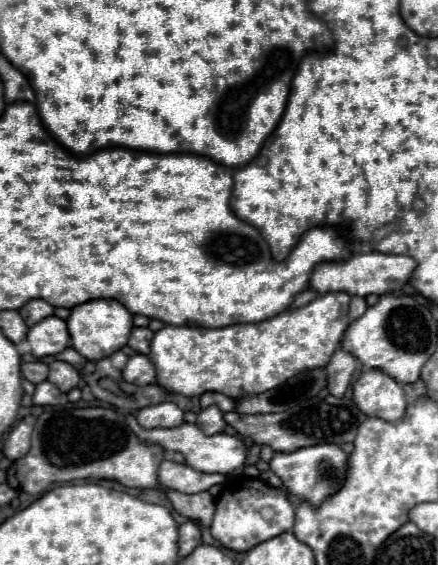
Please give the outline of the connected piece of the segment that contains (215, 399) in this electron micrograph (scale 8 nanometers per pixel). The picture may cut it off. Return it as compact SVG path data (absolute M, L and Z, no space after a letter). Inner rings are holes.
M205 393L205 395L201 395L201 407L205 409L209 405L217 405L221 409L221 413L237 411L237 401L223 395L223 393Z

